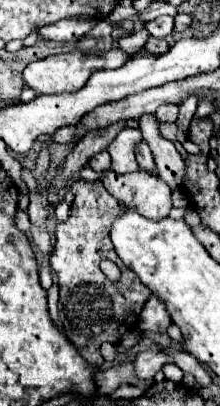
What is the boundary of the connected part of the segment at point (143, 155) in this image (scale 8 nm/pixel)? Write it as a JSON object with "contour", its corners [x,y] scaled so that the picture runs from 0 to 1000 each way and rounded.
{"contour":[[[632,352],[614,362],[614,387],[623,387],[623,401],[632,401],[641,416],[659,416],[677,426],[705,426],[705,392],[695,392],[695,377],[686,377],[668,352]]]}

